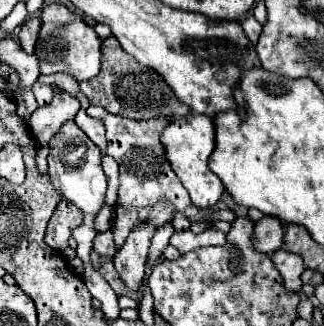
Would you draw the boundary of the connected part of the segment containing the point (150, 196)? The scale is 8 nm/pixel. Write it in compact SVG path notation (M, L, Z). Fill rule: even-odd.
M91 106L93 118L101 120L107 132L107 154L119 162L119 196L115 202L115 222L113 222L113 236L115 248L119 250L125 242L127 234L141 222L153 222L155 228L173 220L175 212L183 212L191 222L201 220L227 220L233 222L235 214L231 210L215 210L205 212L191 204L187 190L179 184L169 160L165 158L165 150L161 144L161 132L173 118L151 118L151 120L129 120L121 116L113 116L103 108Z

